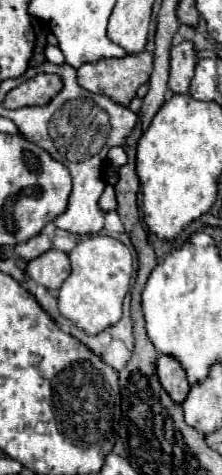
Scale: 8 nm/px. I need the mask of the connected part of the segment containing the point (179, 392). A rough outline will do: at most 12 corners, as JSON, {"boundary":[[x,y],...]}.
{"boundary":[[173,357],[157,359],[157,375],[175,403],[183,403],[189,383]]}

